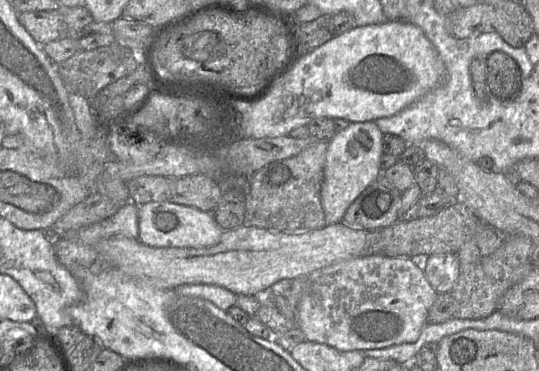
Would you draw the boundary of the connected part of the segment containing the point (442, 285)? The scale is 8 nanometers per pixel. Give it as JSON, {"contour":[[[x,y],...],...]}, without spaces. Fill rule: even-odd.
{"contour":[[[456,253],[431,255],[421,268],[438,294],[451,292],[460,276],[460,262]]]}

